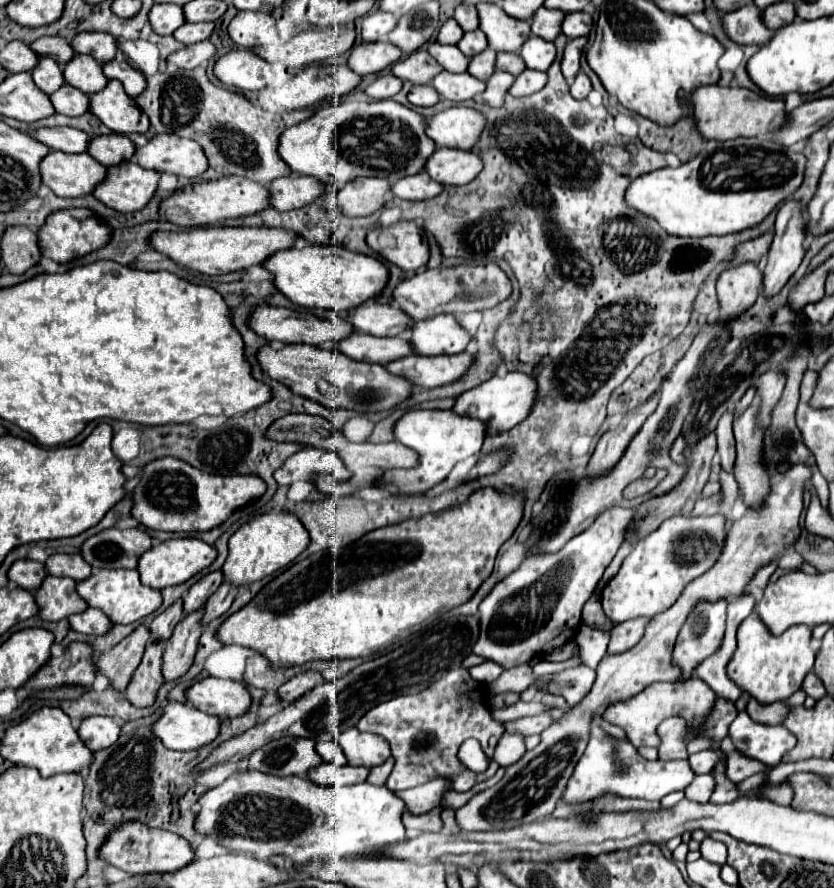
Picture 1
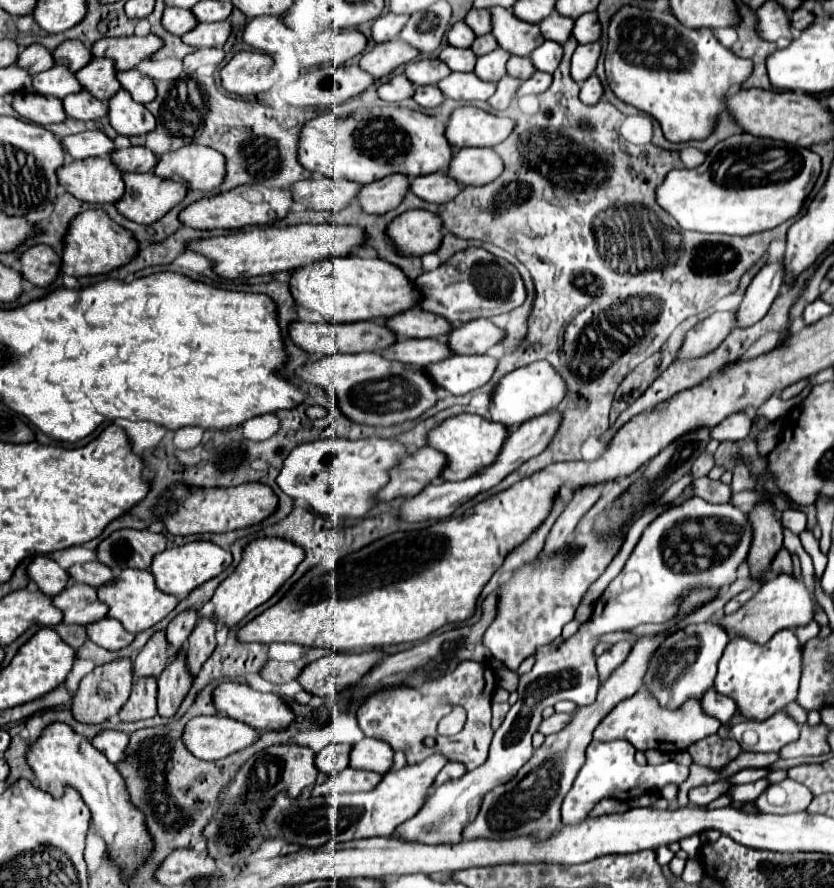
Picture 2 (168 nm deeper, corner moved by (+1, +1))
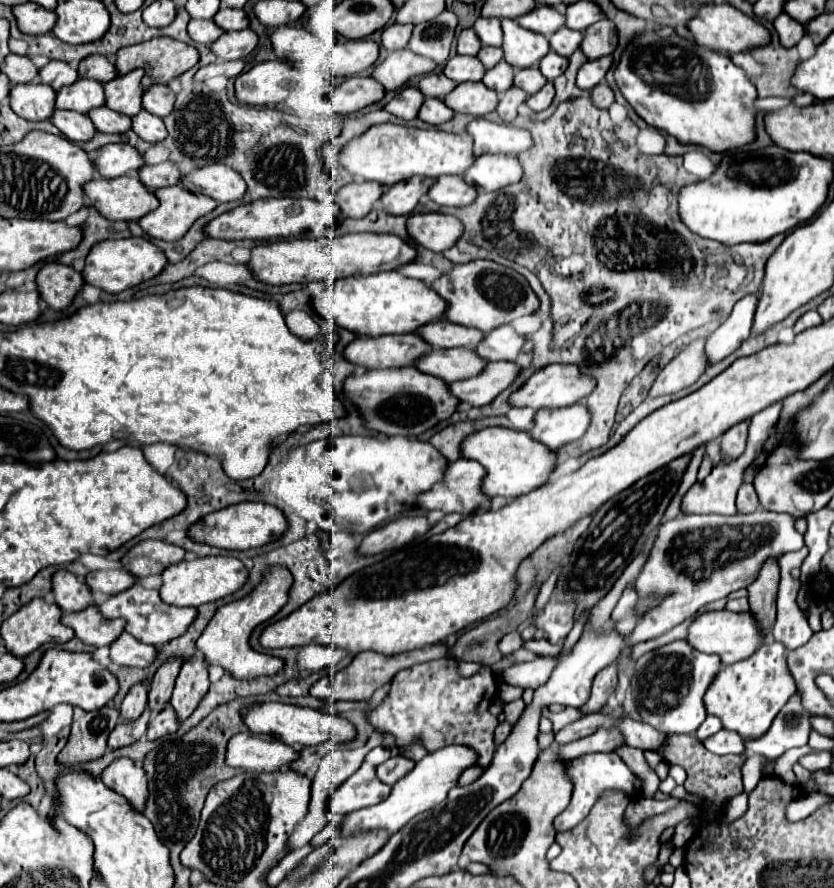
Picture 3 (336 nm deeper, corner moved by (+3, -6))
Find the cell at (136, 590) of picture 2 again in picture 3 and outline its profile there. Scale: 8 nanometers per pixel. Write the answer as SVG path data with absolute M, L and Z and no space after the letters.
M139 582L135 586L131 586L129 590L111 596L105 604L99 606L101 614L105 614L107 618L125 618L127 620L127 632L133 634L139 642L143 644L167 644L173 638L179 638L187 632L187 628L195 622L197 618L197 608L179 608L179 606L171 606L165 604L159 598L157 590L147 590L143 588Z

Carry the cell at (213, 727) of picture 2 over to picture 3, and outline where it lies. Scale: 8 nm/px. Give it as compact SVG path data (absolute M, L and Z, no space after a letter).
M249 730L235 734L227 744L227 764L255 772L287 770L299 752L279 740L261 740Z

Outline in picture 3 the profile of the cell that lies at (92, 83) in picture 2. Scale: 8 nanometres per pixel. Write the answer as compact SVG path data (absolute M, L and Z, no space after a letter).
M133 70L125 76L117 76L115 80L103 84L107 106L127 116L139 114L143 110L143 70Z

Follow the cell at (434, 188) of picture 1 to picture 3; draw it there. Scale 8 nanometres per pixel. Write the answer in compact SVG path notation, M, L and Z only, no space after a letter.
M441 176L427 194L439 206L467 206L477 198L475 186L467 186L461 176Z

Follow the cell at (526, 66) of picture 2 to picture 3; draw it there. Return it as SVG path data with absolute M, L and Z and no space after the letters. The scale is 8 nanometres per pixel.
M537 66L519 70L515 74L515 86L525 90L527 94L537 94L537 90L541 90L545 84L547 84L547 78L543 78L543 74Z

